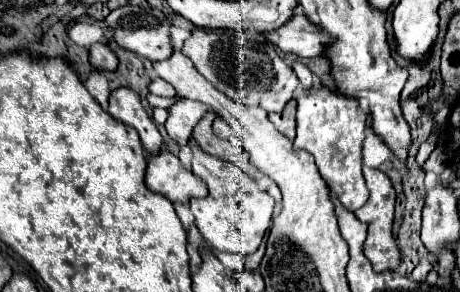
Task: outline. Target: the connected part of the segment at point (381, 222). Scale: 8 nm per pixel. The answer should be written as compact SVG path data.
M364 170L364 180L366 180L366 188L370 190L370 198L368 202L356 212L356 218L360 222L364 222L368 226L368 238L364 242L364 256L370 260L372 268L376 272L384 272L384 270L392 270L400 264L400 250L392 238L392 220L394 220L394 202L396 202L396 192L392 188L390 178L376 170Z

